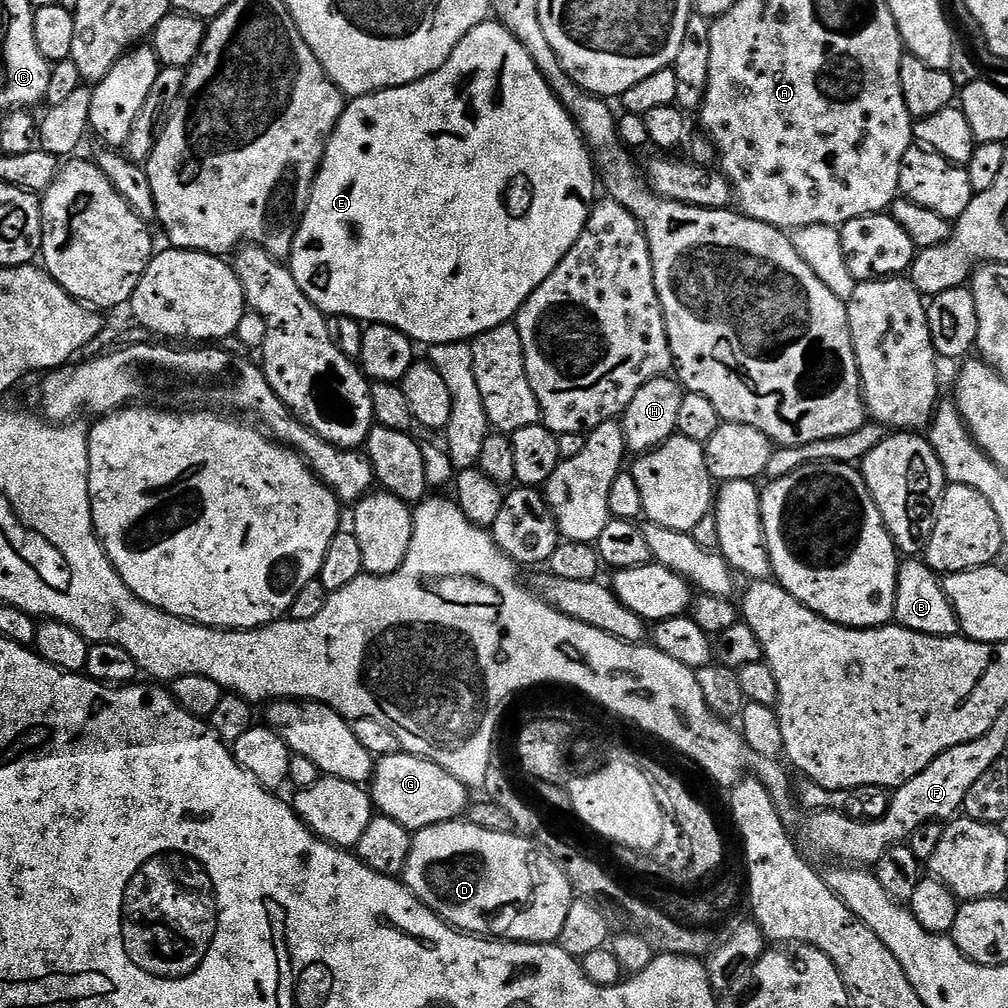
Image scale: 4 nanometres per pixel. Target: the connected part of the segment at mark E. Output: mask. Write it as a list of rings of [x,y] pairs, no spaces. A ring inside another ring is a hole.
[[[485,22],[474,26],[474,30],[454,46],[454,54],[446,58],[444,65],[426,74],[426,78],[347,101],[342,118],[338,118],[332,137],[328,139],[320,169],[312,183],[308,208],[294,238],[290,257],[294,282],[298,282],[302,294],[306,294],[306,298],[310,298],[313,306],[325,317],[354,318],[364,326],[394,326],[394,330],[402,330],[402,334],[409,336],[417,345],[471,342],[488,330],[515,321],[516,313],[526,298],[530,298],[530,294],[550,278],[558,262],[566,258],[592,213],[592,205],[597,199],[596,184],[598,188],[594,157],[580,135],[576,121],[561,106],[522,42],[518,42],[518,38],[514,38],[503,24]]]

